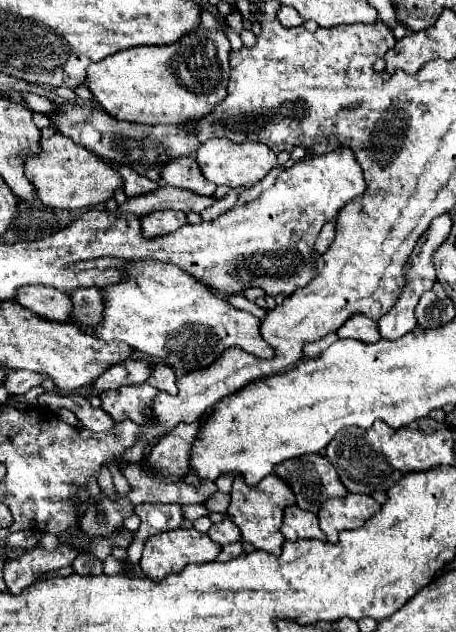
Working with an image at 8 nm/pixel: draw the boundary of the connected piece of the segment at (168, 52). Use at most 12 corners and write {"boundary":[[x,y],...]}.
{"boundary":[[198,26],[170,46],[90,64],[112,118],[184,124],[226,96],[230,42]]}

